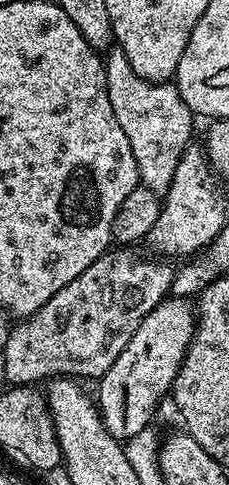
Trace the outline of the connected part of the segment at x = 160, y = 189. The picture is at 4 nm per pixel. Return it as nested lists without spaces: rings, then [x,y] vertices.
[[[114,47],[107,52],[104,66],[112,111],[136,158],[139,182],[155,194],[164,195],[170,188],[180,157],[191,144],[193,111],[180,97],[175,84],[154,83],[140,77],[121,48]]]

